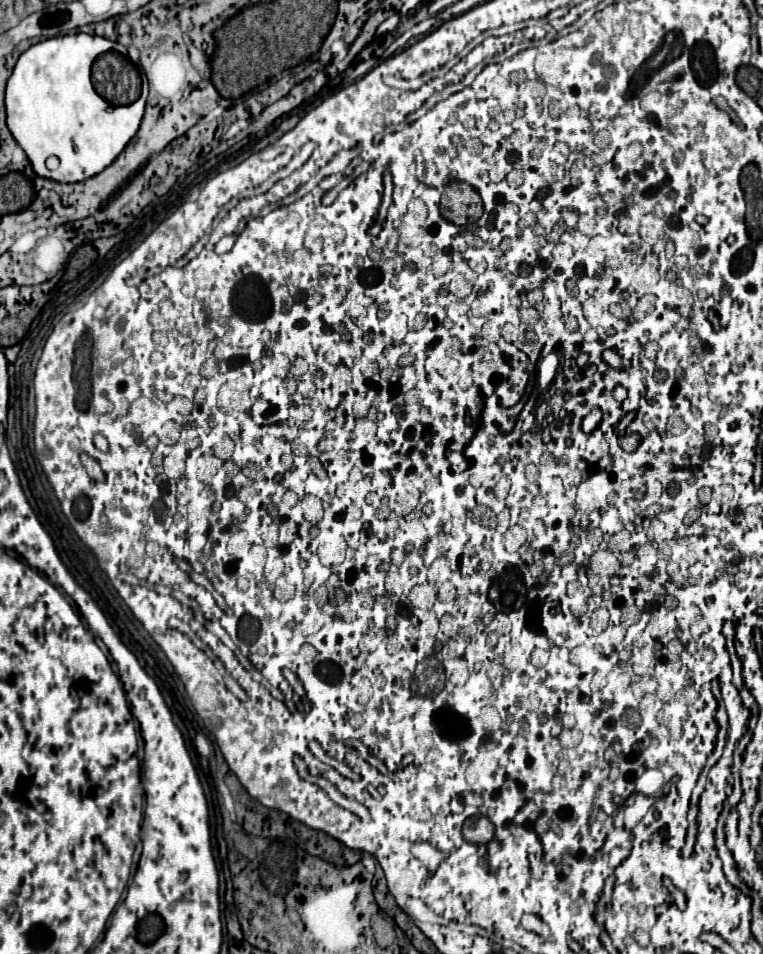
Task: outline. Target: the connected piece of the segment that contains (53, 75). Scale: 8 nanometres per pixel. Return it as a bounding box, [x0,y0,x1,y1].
[5,33,146,183]

